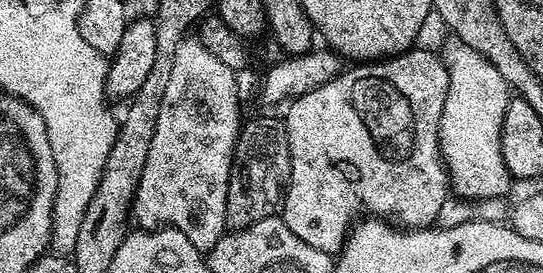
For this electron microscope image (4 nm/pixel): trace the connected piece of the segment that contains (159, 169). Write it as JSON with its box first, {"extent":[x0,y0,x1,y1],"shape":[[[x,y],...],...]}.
{"extent":[133,37,241,253],"shape":[[[188,37],[183,40],[183,44],[177,49],[177,53],[173,57],[173,70],[169,73],[169,85],[165,85],[165,97],[161,97],[161,113],[157,113],[157,129],[153,133],[153,141],[149,145],[149,157],[145,157],[145,169],[141,173],[141,181],[135,187],[135,202],[133,204],[133,219],[135,219],[140,228],[158,229],[160,227],[175,227],[181,233],[185,233],[185,237],[189,237],[189,241],[193,241],[193,245],[199,251],[204,253],[213,249],[213,245],[217,245],[217,241],[228,230],[227,222],[227,194],[229,193],[229,177],[231,176],[231,164],[235,157],[235,142],[239,140],[239,132],[241,130],[241,118],[239,119],[239,83],[236,72],[229,69],[229,65],[217,61],[217,57],[213,57],[213,53],[209,53],[209,49],[205,49],[205,45],[199,42],[198,38]]]}

